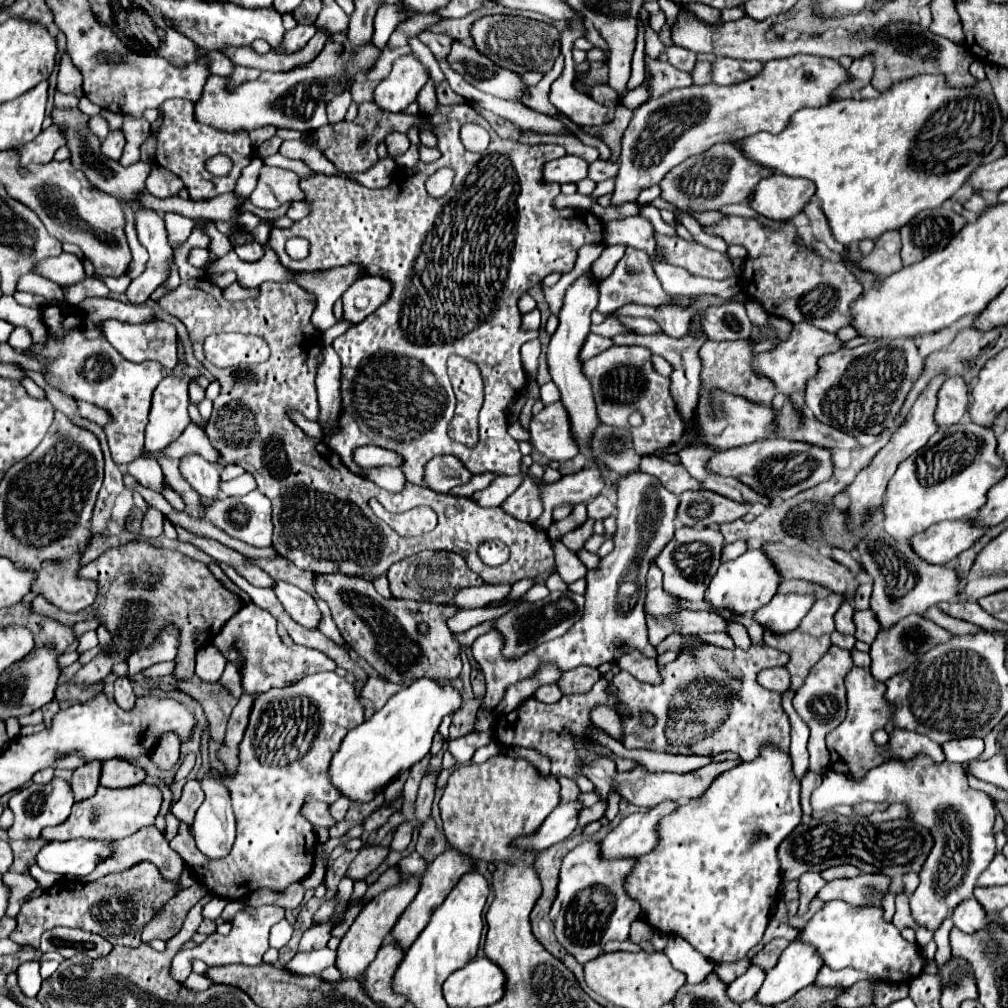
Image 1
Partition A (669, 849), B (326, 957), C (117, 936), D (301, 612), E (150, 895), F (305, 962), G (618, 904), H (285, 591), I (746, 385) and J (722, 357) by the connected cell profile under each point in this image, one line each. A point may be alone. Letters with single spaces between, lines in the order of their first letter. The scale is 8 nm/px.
A
B F
C E
D H
G
I J

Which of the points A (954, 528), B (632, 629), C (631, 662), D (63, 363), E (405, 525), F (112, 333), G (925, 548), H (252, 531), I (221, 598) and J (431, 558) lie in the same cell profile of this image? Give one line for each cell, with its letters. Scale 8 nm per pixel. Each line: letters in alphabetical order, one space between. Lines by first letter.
A G
B
C
D
E
F
H
I
J

